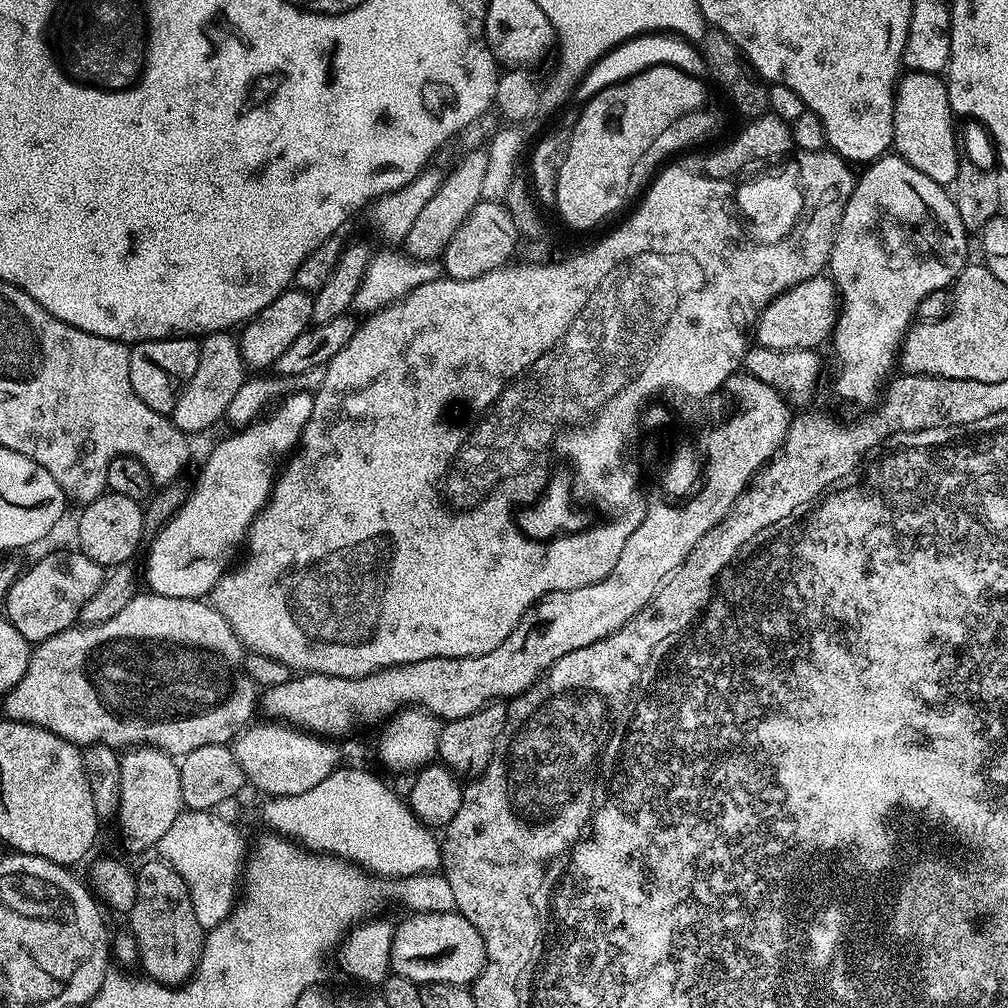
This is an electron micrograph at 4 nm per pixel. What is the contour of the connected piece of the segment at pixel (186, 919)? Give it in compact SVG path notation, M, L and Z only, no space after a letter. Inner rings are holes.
M159 858L145 862L136 872L136 901L130 913L132 936L140 951L143 975L169 986L191 981L204 952L206 929L194 914L194 905L186 882L173 866Z

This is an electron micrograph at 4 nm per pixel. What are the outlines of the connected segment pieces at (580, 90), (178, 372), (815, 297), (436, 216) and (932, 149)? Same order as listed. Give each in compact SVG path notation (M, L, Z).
M641 34L625 40L610 49L592 69L590 69L577 86L574 93L575 99L586 102L592 96L597 96L603 88L609 88L611 84L618 84L622 80L628 80L635 72L643 68L652 68L655 64L669 64L678 70L682 70L691 76L703 77L706 69L701 49L695 43L689 42L675 34Z
M169 336L166 340L142 340L130 348L130 386L150 410L171 414L180 392L198 370L200 340L192 336Z
M827 275L812 276L787 288L762 309L754 325L754 336L759 347L782 350L783 348L819 349L824 339L833 335L838 315L836 285Z
M487 151L468 152L457 164L452 173L447 174L430 202L419 211L410 232L402 241L402 248L409 257L419 261L436 262L441 259L450 242L454 238L454 230L462 226L462 222L474 210L474 206L482 199L482 181L487 168Z
M905 71L894 93L896 105L892 115L892 143L895 155L901 156L926 178L948 186L955 180L962 163L958 132L952 129L954 113L948 97L948 85L935 72Z

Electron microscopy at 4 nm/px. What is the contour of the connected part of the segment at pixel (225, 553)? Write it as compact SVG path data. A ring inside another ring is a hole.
M294 392L287 395L279 405L281 408L269 420L261 419L235 434L230 434L234 436L226 437L209 454L208 461L205 462L200 478L196 482L196 493L185 499L175 516L159 529L156 541L153 542L152 550L148 554L148 569L142 572L142 576L143 579L144 576L148 579L148 584L152 587L149 589L155 595L198 600L207 597L220 577L229 571L230 565L237 559L236 551L239 548L241 551L245 543L252 519L268 501L278 465L300 443L300 436L304 433L306 422L310 422L310 414L314 410L312 397L313 393L310 392ZM240 456L244 456L244 476L240 476Z

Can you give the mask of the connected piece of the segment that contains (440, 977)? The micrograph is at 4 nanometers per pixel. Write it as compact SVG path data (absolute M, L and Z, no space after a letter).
M414 912L392 929L390 968L395 975L410 978L418 985L434 982L471 985L484 969L488 955L482 934L465 916L451 912Z

